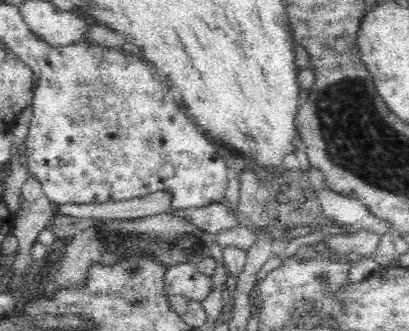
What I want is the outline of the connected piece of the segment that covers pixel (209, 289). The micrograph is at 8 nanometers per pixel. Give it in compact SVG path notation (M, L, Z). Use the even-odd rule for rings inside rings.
M179 262L168 265L165 290L168 295L182 296L202 302L213 292L213 281L198 269L197 263Z

